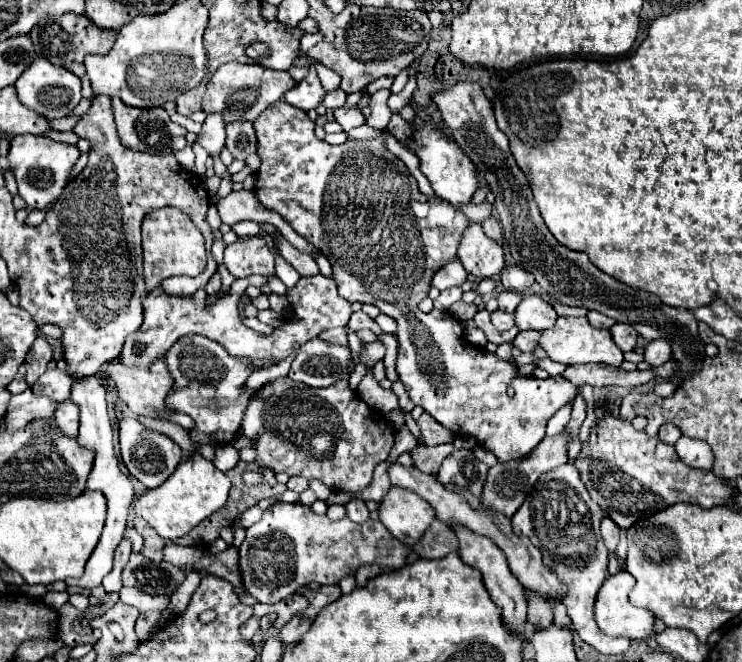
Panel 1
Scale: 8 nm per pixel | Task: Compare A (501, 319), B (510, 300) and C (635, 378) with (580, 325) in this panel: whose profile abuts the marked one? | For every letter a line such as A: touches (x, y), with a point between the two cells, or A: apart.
A: apart
B: apart
C: touches (594, 363)

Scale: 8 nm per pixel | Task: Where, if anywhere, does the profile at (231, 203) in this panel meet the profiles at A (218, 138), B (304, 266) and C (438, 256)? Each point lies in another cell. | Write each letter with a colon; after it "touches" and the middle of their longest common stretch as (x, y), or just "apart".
A: apart
B: touches (288, 240)
C: touches (285, 220)

